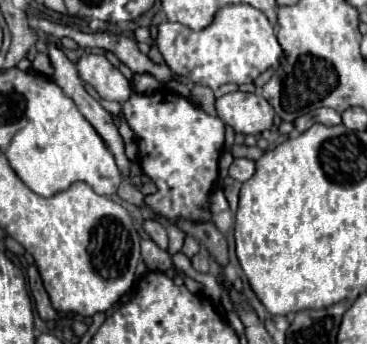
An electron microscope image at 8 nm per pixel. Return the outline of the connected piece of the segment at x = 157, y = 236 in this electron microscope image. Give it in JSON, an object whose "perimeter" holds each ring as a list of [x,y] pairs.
{"perimeter":[[[145,219],[143,221],[143,231],[163,249],[167,249],[167,231],[157,219]]]}

